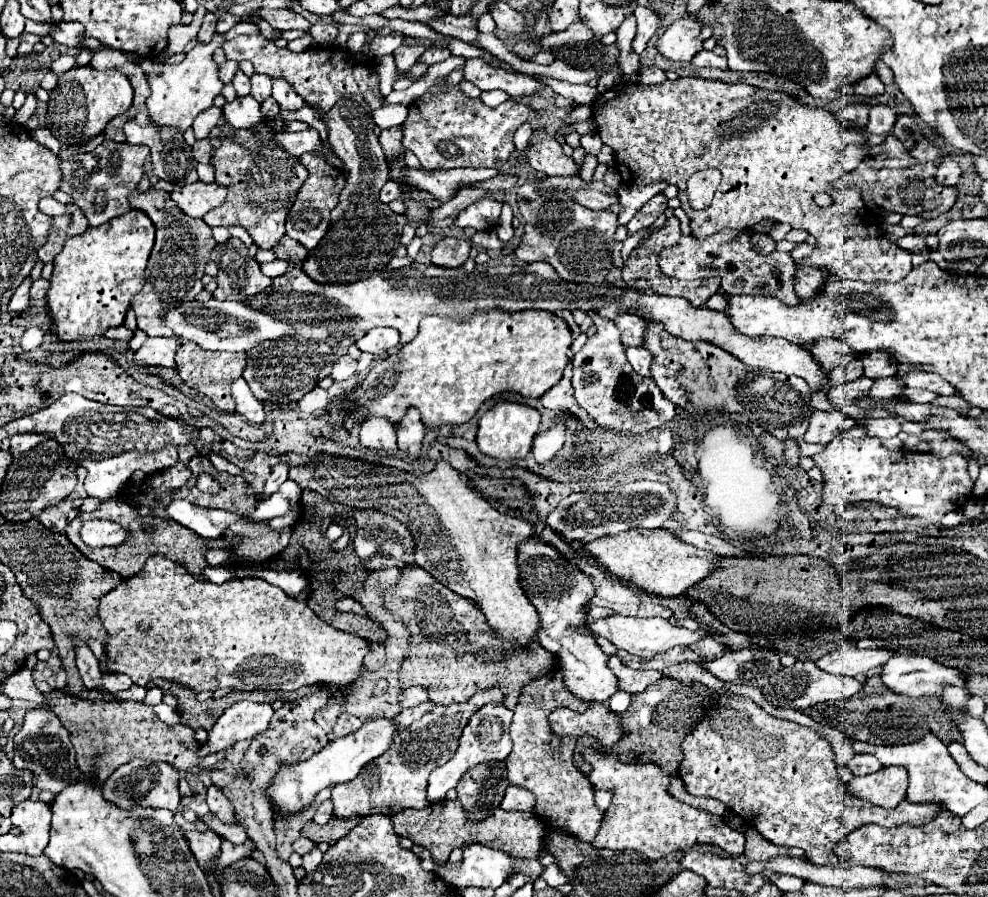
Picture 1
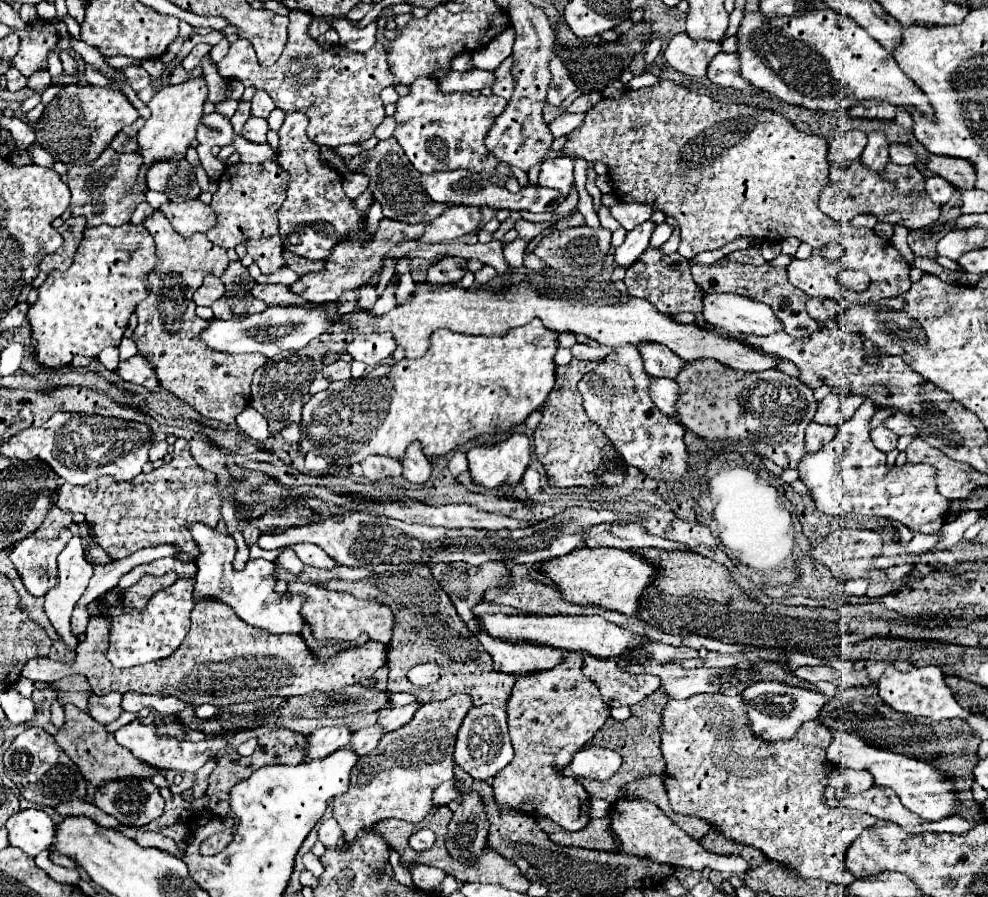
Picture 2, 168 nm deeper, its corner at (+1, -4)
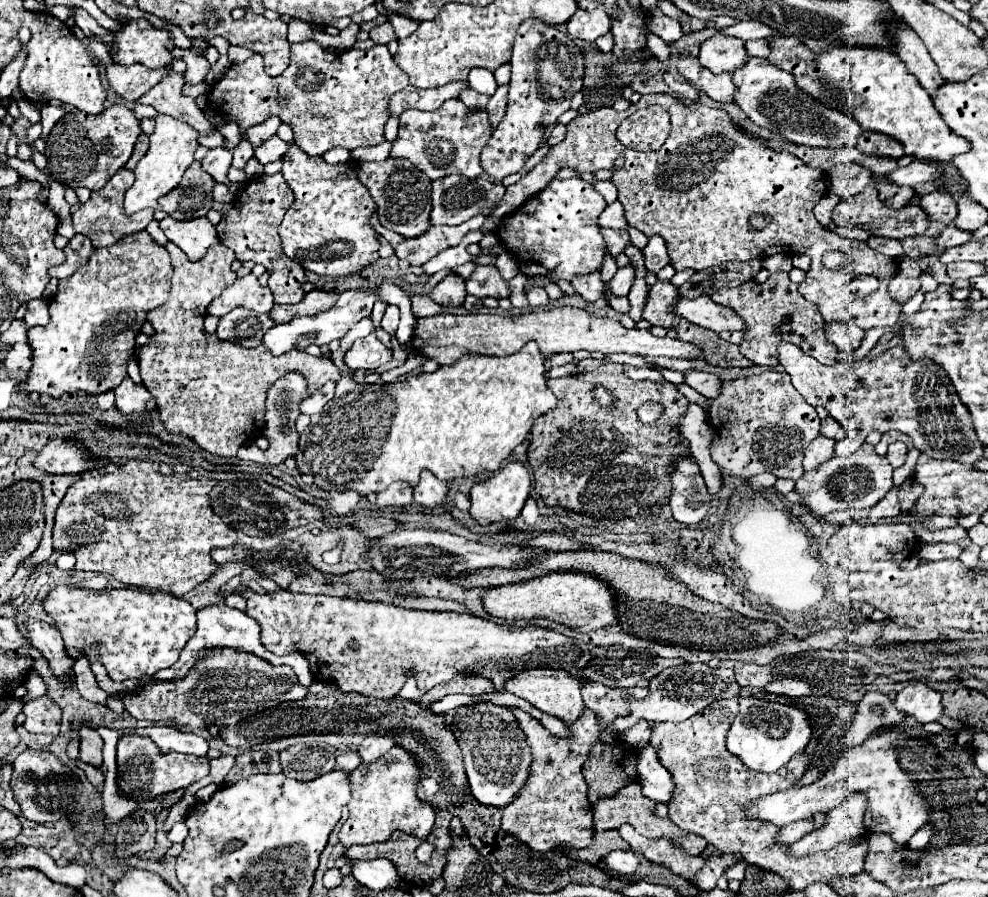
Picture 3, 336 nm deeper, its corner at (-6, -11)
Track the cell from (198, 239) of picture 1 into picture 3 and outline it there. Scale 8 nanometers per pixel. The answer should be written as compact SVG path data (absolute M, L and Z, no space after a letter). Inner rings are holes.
M172 241L166 243L166 249L172 257L172 287L166 303L152 309L148 313L148 321L154 327L154 335L150 335L150 343L142 345L138 349L138 363L140 363L140 375L142 383L148 387L148 391L156 397L156 405L160 409L162 421L168 431L184 435L188 439L194 439L202 449L222 455L222 457L234 457L240 445L256 439L262 435L264 427L264 399L268 387L282 375L290 371L298 371L306 375L308 379L308 395L312 395L316 389L320 389L326 381L338 381L340 371L338 367L326 359L326 357L312 357L306 351L288 351L286 355L274 357L264 347L246 349L240 343L234 341L220 341L216 333L208 335L204 331L204 317L208 303L218 297L226 287L230 287L238 277L232 269L234 253L226 249L222 243L212 245L206 255L198 261L190 261L182 249L178 249Z

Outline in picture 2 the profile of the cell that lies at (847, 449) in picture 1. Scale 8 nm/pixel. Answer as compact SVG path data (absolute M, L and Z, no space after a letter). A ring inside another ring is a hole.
M865 402L851 420L837 428L835 438L815 454L805 454L797 464L799 480L809 488L815 506L823 514L843 516L849 512L881 516L903 522L911 532L933 534L943 526L943 516L951 502L935 486L935 468L929 464L905 464L890 468L886 454L871 442L869 420L875 414L871 402Z

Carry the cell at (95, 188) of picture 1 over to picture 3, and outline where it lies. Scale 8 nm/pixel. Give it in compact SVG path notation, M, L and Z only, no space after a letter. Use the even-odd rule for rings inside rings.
M118 169L102 189L92 191L90 199L86 203L82 203L76 213L72 213L72 223L74 223L76 233L88 235L94 247L104 247L108 243L116 243L124 235L146 229L146 225L152 221L152 215L154 215L152 209L144 209L134 215L126 215L124 207L122 207L124 193L132 183L134 183L134 173L130 169Z

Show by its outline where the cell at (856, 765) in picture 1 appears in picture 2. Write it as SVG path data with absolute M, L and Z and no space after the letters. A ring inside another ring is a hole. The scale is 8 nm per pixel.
M835 768L829 774L829 786L837 790L837 800L843 800L845 794L859 794L873 786L873 776L865 770L845 770Z

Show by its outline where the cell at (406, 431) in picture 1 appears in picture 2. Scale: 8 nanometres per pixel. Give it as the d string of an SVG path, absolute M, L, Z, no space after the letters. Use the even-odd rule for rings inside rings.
M417 442L407 448L407 454L403 458L403 476L411 484L425 484L431 476L431 462L421 452L421 446Z

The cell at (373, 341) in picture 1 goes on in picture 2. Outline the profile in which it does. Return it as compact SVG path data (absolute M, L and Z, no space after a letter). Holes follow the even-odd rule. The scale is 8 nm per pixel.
M383 332L383 334L357 334L353 338L353 342L347 346L347 354L353 360L365 362L369 366L377 366L385 358L389 358L395 348L397 348L397 344L395 344L395 340L389 332Z

